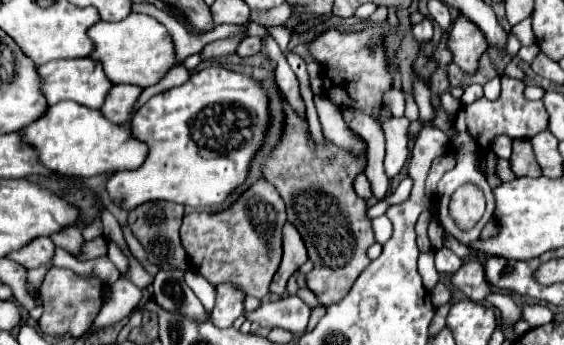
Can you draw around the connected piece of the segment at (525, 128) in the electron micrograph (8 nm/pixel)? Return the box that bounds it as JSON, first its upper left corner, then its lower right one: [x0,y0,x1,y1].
[437,76,547,244]

